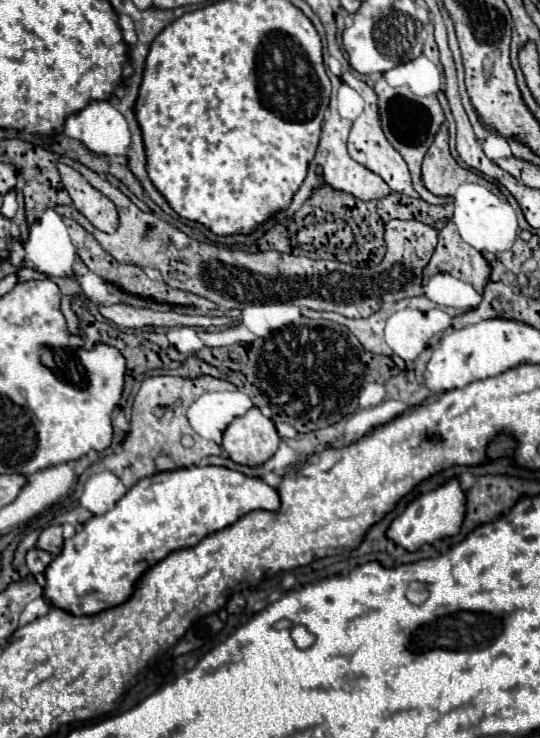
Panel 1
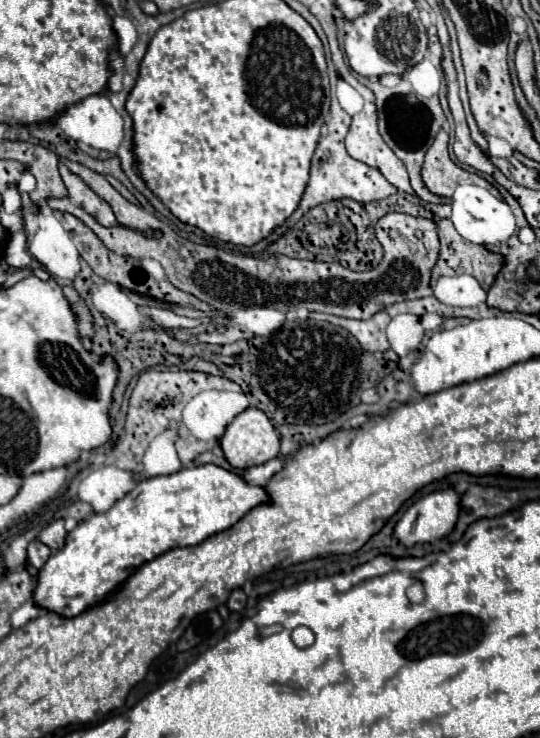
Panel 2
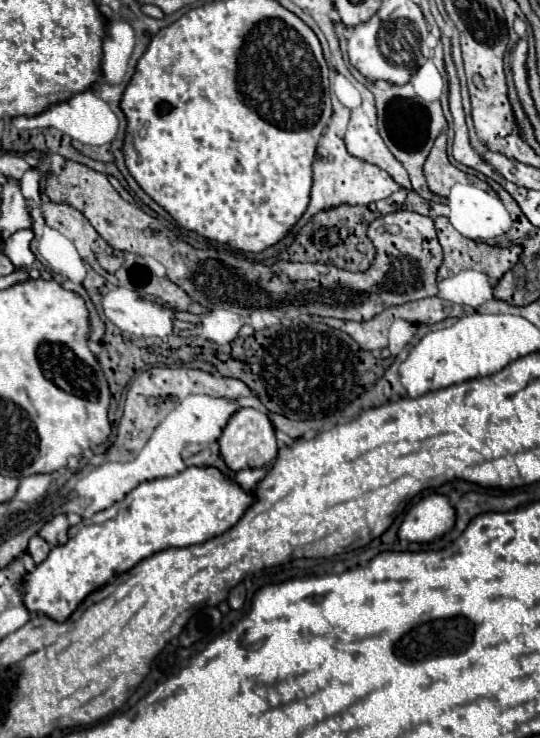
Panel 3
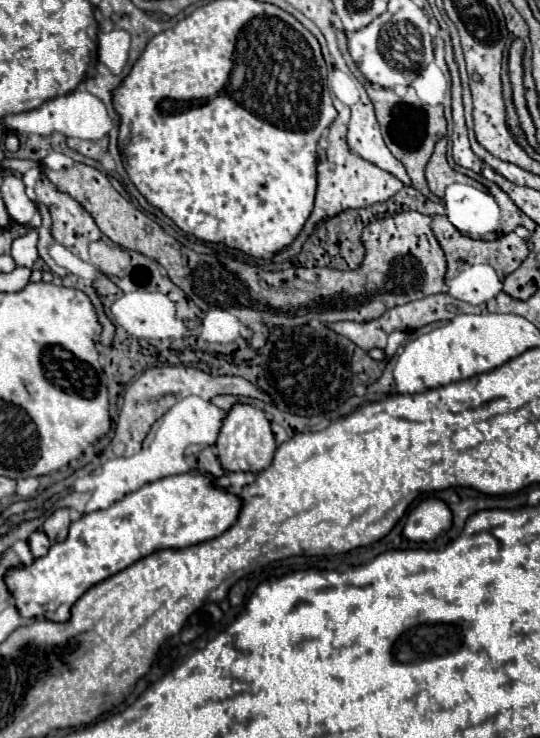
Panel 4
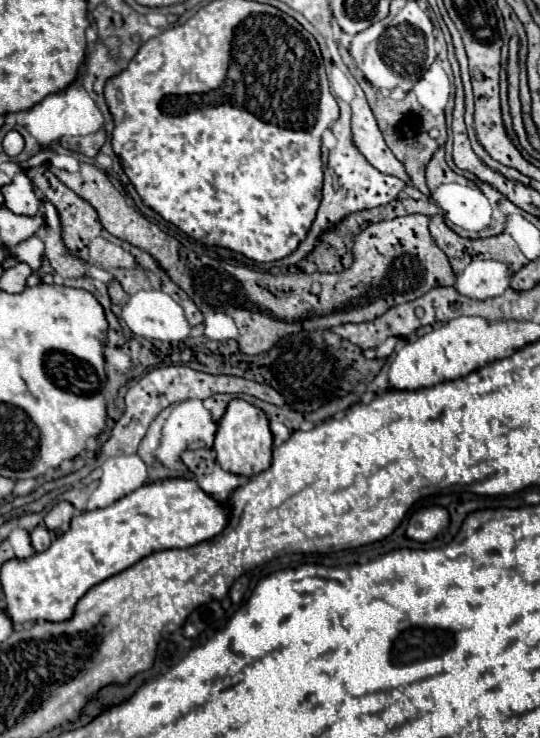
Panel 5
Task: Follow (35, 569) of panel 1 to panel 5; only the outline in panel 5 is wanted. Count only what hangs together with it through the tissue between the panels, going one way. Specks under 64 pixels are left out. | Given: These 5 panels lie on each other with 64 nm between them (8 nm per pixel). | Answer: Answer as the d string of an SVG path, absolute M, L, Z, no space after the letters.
M36 526L36 528L32 530L30 538L32 538L34 550L36 550L36 552L42 552L44 548L50 546L50 542L52 542L52 532L50 532L46 526Z

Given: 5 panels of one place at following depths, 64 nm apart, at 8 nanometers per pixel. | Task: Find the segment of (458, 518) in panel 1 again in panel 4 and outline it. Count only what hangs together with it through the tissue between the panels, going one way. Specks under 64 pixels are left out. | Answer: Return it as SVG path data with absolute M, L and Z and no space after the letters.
M428 498L410 510L404 526L404 536L414 542L430 542L450 526L452 514L448 506L438 498Z

